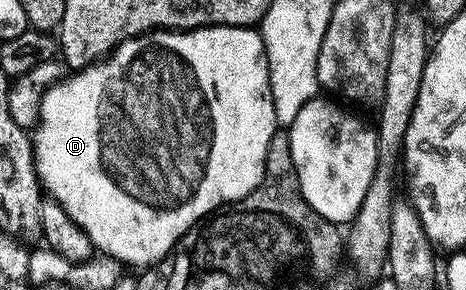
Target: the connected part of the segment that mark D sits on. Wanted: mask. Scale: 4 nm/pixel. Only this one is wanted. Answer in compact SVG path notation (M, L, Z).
M218 24L211 28L191 28L182 32L173 32L165 40L166 33L161 30L154 30L145 33L143 36L133 36L129 40L125 40L112 54L102 59L96 64L90 64L88 68L74 71L72 74L66 75L55 86L51 86L43 98L43 106L41 107L41 123L35 129L35 139L33 140L33 158L37 170L38 181L46 193L52 199L58 200L67 210L69 217L85 231L87 238L93 244L94 249L98 253L114 256L121 261L122 265L141 264L140 266L152 266L158 260L164 258L172 248L175 247L181 235L194 224L205 219L211 212L216 212L225 207L227 204L233 204L236 200L242 200L247 194L251 194L251 190L255 190L255 186L259 186L261 179L265 177L265 159L267 158L267 142L271 142L273 135L279 130L277 119L275 118L275 106L273 99L269 93L269 63L265 57L265 47L263 46L263 38L260 31L256 27L248 28L232 28L226 24Z

